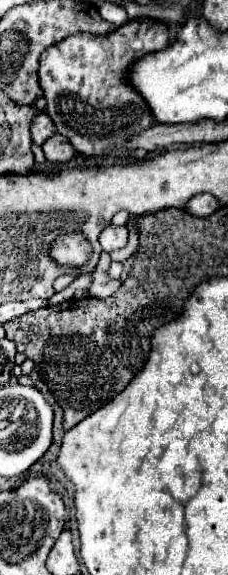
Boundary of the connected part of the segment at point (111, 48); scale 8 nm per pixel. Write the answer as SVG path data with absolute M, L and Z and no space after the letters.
M141 18L141 20L129 20L123 26L119 26L115 32L109 32L105 36L93 36L93 34L73 34L59 44L49 46L39 60L39 84L43 90L43 98L47 102L45 112L55 122L55 128L59 134L63 134L73 148L79 154L85 156L109 156L117 158L121 152L121 144L129 140L133 134L147 130L153 126L153 116L147 108L147 104L141 100L141 96L127 84L121 82L123 76L127 76L127 68L141 58L143 54L157 52L169 46L169 34L167 26L163 22Z

